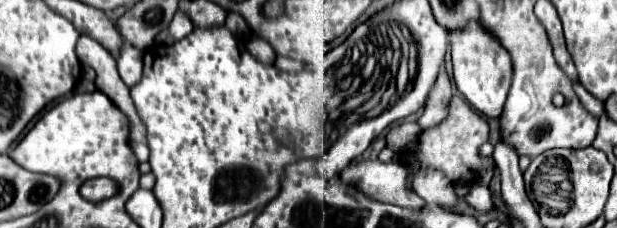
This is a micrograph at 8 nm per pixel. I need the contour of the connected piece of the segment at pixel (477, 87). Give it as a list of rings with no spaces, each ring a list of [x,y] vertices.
[[[469,21],[461,29],[451,29],[449,43],[451,43],[453,75],[455,75],[457,89],[479,113],[489,117],[499,117],[511,87],[511,77],[513,77],[509,51],[501,47],[497,37],[489,29],[485,29],[479,21]]]

